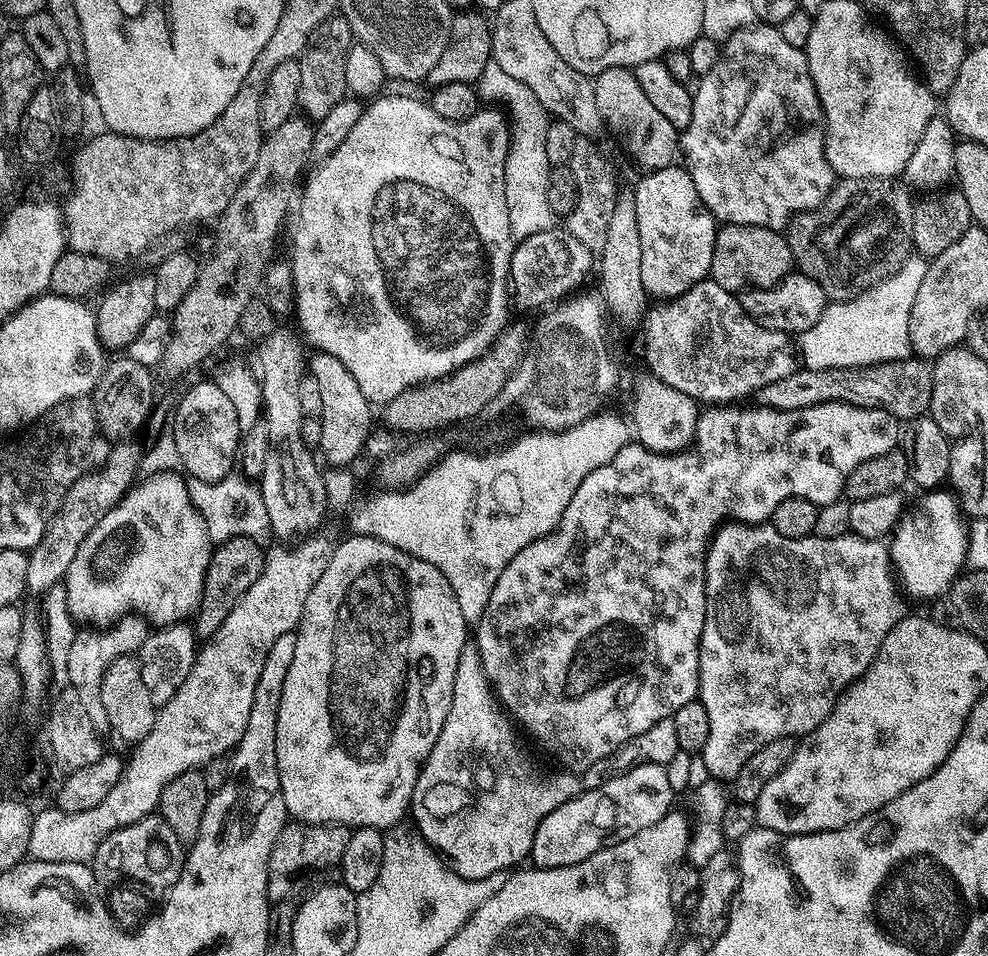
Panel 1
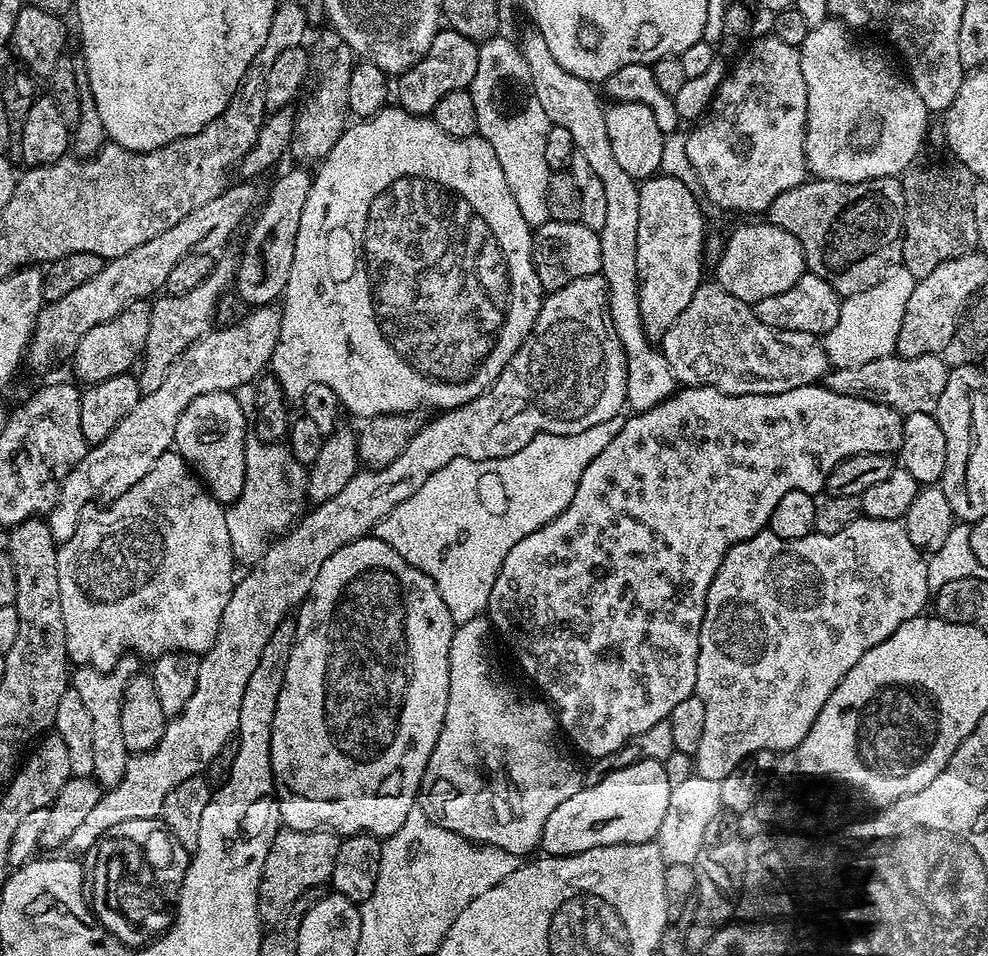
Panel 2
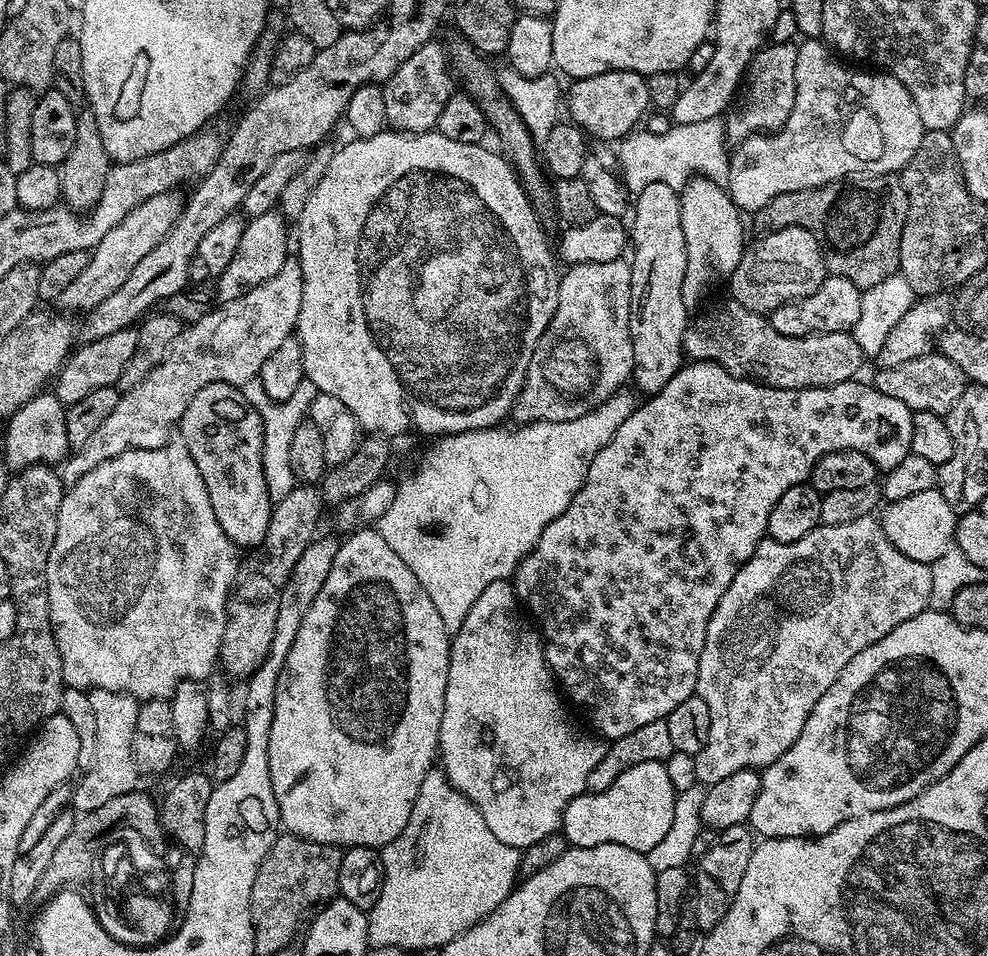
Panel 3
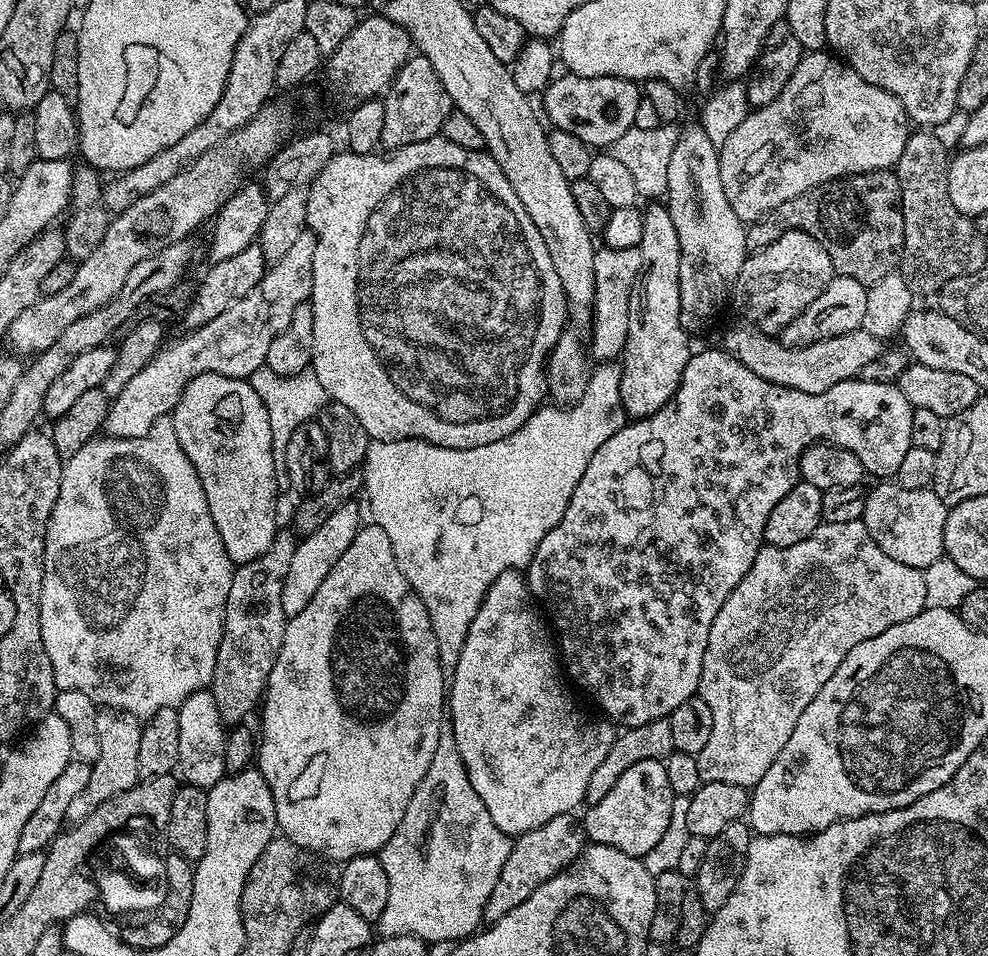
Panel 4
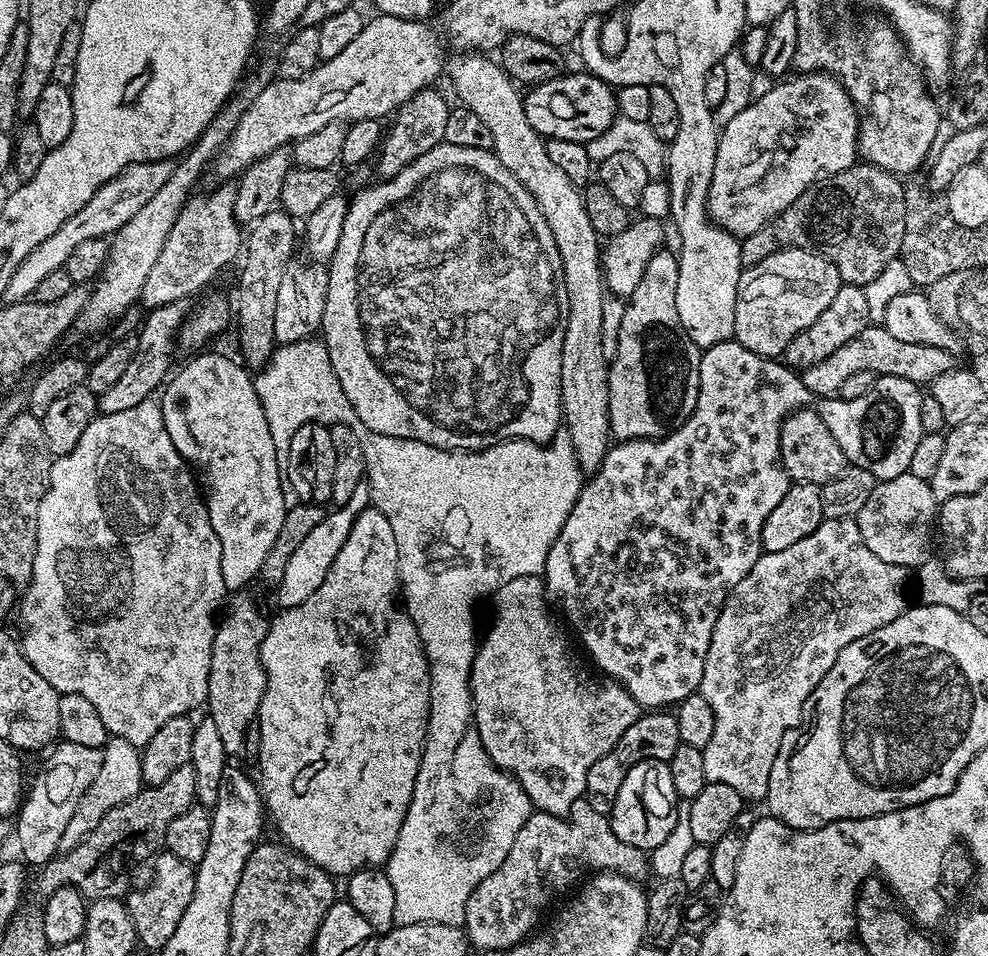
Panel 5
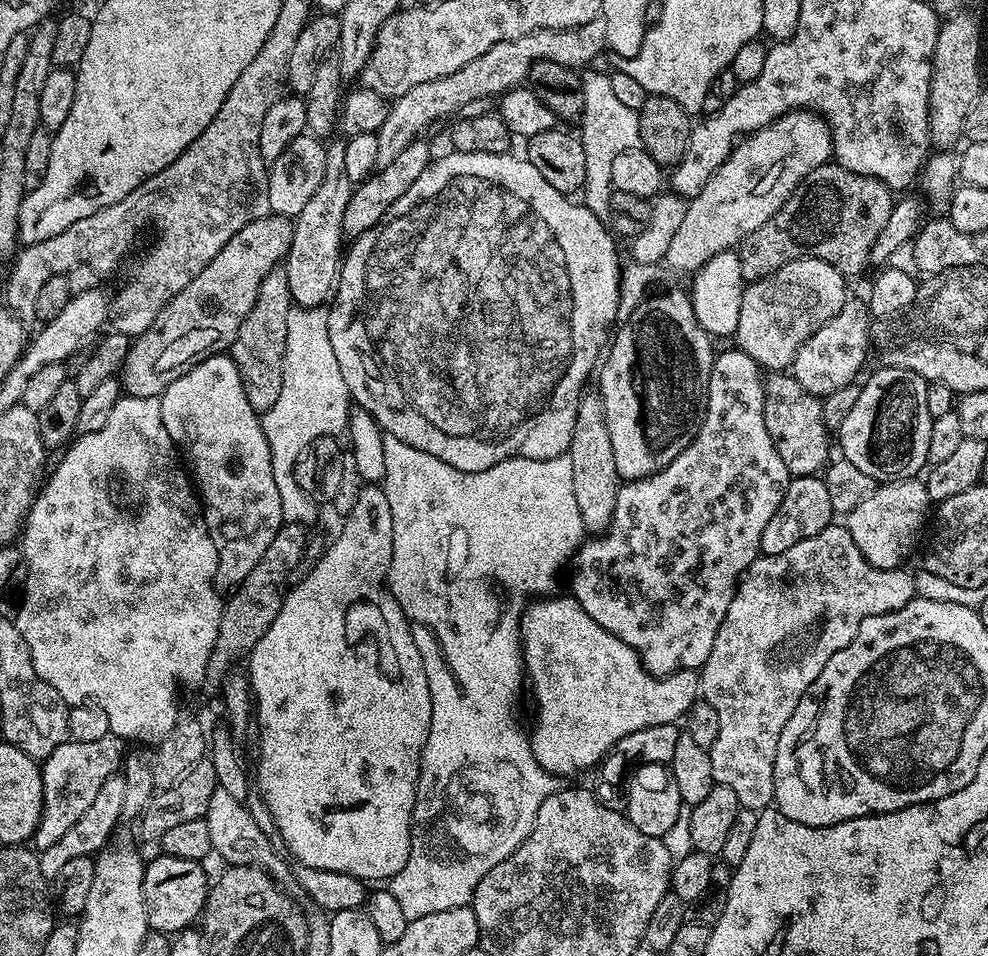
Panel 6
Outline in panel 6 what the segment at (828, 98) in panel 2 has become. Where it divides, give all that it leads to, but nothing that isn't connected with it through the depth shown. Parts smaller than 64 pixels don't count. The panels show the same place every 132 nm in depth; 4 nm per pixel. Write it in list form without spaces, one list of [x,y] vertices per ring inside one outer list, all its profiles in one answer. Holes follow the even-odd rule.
[[[811,110],[788,112],[785,116],[773,120],[770,126],[745,136],[733,148],[728,160],[722,162],[722,166],[718,166],[718,170],[709,178],[706,186],[702,186],[699,194],[688,200],[686,218],[682,218],[682,226],[678,226],[678,231],[670,242],[666,264],[680,272],[694,274],[706,262],[710,262],[714,254],[733,251],[744,243],[747,236],[754,234],[754,230],[758,230],[762,222],[770,222],[770,218],[778,214],[786,198],[794,194],[794,190],[800,185],[802,178],[810,174],[810,170],[827,164],[832,159],[832,129],[820,113]]]

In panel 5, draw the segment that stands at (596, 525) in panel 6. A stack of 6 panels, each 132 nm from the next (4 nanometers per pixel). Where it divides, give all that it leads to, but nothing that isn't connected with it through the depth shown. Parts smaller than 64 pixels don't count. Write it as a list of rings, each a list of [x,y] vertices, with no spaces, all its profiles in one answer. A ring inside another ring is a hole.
[[[456,54],[456,57],[449,59],[446,64],[446,76],[452,79],[452,88],[456,91],[456,96],[461,105],[470,109],[474,114],[478,114],[478,118],[482,118],[482,122],[486,122],[486,127],[490,129],[492,135],[491,151],[496,153],[496,156],[502,162],[502,166],[506,166],[506,170],[510,170],[514,174],[514,178],[518,178],[518,182],[522,182],[522,186],[526,186],[526,190],[530,190],[530,194],[534,198],[534,202],[538,202],[538,206],[542,210],[542,214],[546,218],[546,224],[550,226],[550,230],[554,234],[554,242],[558,246],[558,254],[560,255],[560,270],[562,273],[562,288],[566,293],[566,319],[563,321],[564,326],[564,341],[562,342],[562,378],[560,379],[560,402],[562,405],[562,424],[566,429],[566,435],[570,438],[570,442],[574,446],[574,454],[580,463],[580,471],[584,474],[599,472],[600,464],[604,461],[604,455],[610,447],[610,429],[608,427],[608,403],[610,402],[610,390],[608,389],[608,366],[610,357],[602,350],[602,306],[606,299],[606,283],[604,278],[604,270],[602,267],[602,240],[597,236],[594,226],[590,226],[590,214],[586,214],[586,206],[584,205],[584,193],[574,183],[570,182],[570,178],[566,178],[566,174],[562,170],[558,170],[558,166],[554,166],[554,162],[550,162],[550,154],[546,154],[546,146],[544,145],[545,137],[538,135],[534,130],[534,126],[530,126],[530,122],[526,122],[526,110],[524,109],[524,101],[522,92],[509,76],[506,75],[504,69],[500,67],[495,59],[489,58],[484,54]]]

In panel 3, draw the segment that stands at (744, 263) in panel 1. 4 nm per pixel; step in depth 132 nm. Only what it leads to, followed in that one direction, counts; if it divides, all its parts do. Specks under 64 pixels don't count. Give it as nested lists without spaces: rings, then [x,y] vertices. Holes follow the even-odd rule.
[[[778,228],[775,232],[761,235],[747,245],[744,257],[732,271],[730,285],[732,284],[731,299],[737,300],[746,310],[767,314],[773,312],[778,306],[788,304],[792,300],[801,300],[818,286],[822,286],[826,275],[822,250],[810,234],[810,230],[801,228]]]

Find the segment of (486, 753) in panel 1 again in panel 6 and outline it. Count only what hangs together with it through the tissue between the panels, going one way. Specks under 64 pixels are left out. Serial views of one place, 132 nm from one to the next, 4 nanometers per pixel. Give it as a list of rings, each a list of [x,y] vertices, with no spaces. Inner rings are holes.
[[[571,594],[560,595],[533,599],[520,618],[524,671],[536,703],[536,725],[530,728],[532,753],[544,771],[556,778],[595,769],[626,734],[646,730],[646,726],[676,724],[679,716],[687,717],[690,706],[701,699],[699,671],[687,668],[669,676],[652,676],[645,670],[640,655],[626,642],[602,630]]]

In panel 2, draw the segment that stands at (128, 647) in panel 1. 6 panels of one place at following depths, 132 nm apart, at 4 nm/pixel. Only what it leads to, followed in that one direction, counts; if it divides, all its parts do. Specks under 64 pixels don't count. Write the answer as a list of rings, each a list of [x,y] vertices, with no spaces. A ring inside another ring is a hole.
[[[122,658],[110,672],[99,672],[97,668],[77,667],[70,676],[70,686],[78,690],[86,711],[90,713],[92,723],[92,744],[94,746],[94,770],[92,776],[101,789],[107,790],[122,782],[122,774],[126,774],[126,762],[130,753],[126,750],[126,742],[122,738],[122,698],[128,685],[128,679],[137,675],[137,661]]]

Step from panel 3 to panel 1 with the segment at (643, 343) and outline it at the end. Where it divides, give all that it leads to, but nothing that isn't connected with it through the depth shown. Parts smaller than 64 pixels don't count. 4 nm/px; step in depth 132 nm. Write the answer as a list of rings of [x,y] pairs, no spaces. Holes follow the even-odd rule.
[[[671,166],[641,175],[634,185],[634,210],[638,214],[638,234],[642,237],[642,286],[656,302],[667,302],[705,279],[711,273],[714,258],[714,242],[718,221],[694,190],[694,178],[690,178],[687,167]]]

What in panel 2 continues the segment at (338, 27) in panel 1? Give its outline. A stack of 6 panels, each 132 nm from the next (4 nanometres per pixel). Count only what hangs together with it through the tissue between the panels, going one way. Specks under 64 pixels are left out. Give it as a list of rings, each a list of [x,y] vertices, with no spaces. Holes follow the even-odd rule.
[[[328,26],[325,29],[325,32],[318,33],[316,41],[310,44],[310,88],[312,84],[312,93],[309,94],[304,109],[300,113],[298,111],[295,113],[292,128],[290,156],[296,159],[293,161],[304,166],[316,166],[321,160],[325,160],[330,154],[330,150],[334,150],[334,142],[338,142],[338,138],[342,138],[345,128],[350,124],[348,103],[350,102],[350,74],[354,57],[350,46],[346,46],[346,42],[336,33],[335,28]]]

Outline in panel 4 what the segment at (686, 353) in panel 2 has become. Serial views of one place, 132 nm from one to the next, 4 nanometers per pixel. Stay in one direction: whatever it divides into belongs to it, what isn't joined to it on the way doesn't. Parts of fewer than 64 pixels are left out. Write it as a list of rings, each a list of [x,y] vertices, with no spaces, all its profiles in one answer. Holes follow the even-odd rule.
[[[743,327],[732,328],[725,334],[723,351],[738,358],[742,366],[754,370],[758,378],[766,378],[766,382],[774,382],[778,386],[802,390],[806,394],[822,394],[830,390],[830,386],[838,386],[838,382],[857,379],[862,366],[874,362],[874,358],[878,358],[882,351],[881,341],[876,340],[874,334],[870,334],[864,327],[801,348],[786,346],[775,335],[759,332],[757,328]]]

